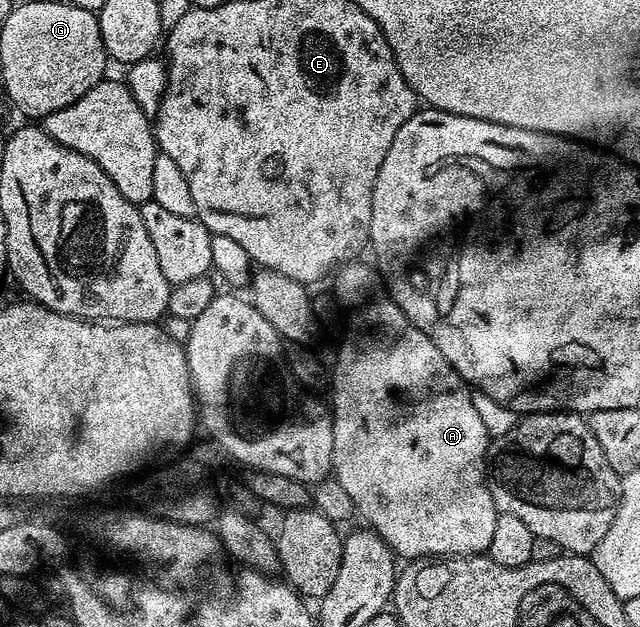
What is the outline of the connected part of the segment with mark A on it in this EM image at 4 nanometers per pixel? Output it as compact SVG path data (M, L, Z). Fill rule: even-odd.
M349 262L340 265L334 273L336 279L336 292L334 296L345 309L356 308L352 312L352 329L336 356L336 369L331 369L330 384L332 380L332 400L330 399L330 411L332 413L332 433L334 434L334 450L332 451L332 476L350 494L356 507L356 516L364 519L369 529L377 532L385 540L389 548L397 557L408 556L409 561L433 556L479 556L487 553L490 542L494 538L494 522L497 518L496 503L488 489L486 479L486 461L488 458L488 446L490 437L486 426L482 422L478 410L474 410L472 401L473 389L463 380L442 358L442 350L402 314L402 310L392 303L385 285L378 279L378 272L371 263Z

